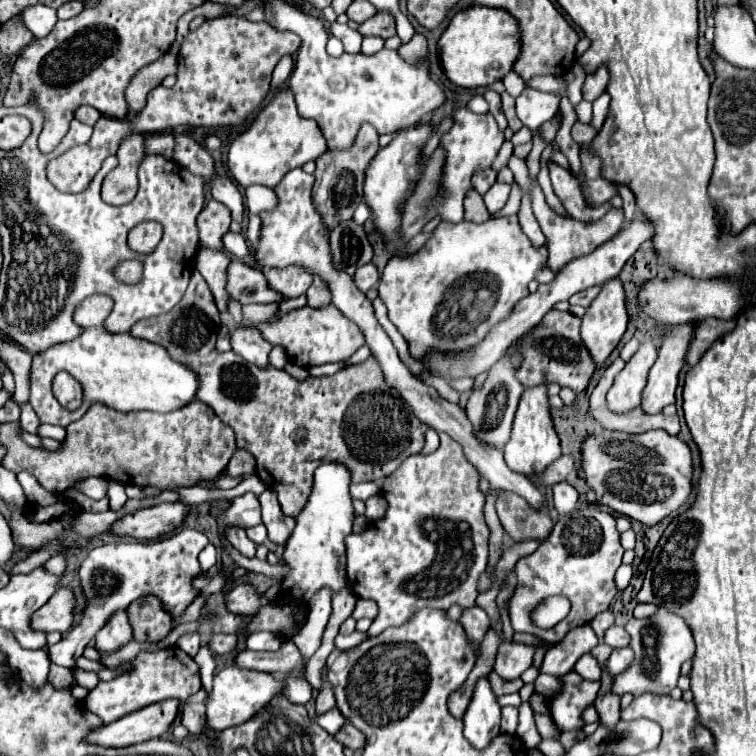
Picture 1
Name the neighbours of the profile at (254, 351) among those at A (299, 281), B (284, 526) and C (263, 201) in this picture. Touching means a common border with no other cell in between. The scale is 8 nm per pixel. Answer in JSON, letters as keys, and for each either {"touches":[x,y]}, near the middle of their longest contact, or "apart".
{"A":"apart","B":"apart","C":"apart"}

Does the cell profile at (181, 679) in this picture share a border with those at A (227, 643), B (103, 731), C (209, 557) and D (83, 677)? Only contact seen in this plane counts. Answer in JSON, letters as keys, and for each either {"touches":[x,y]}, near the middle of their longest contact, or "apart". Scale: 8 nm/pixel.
{"A":"apart","B":{"touches":[141,708]},"C":"apart","D":{"touches":[95,686]}}

